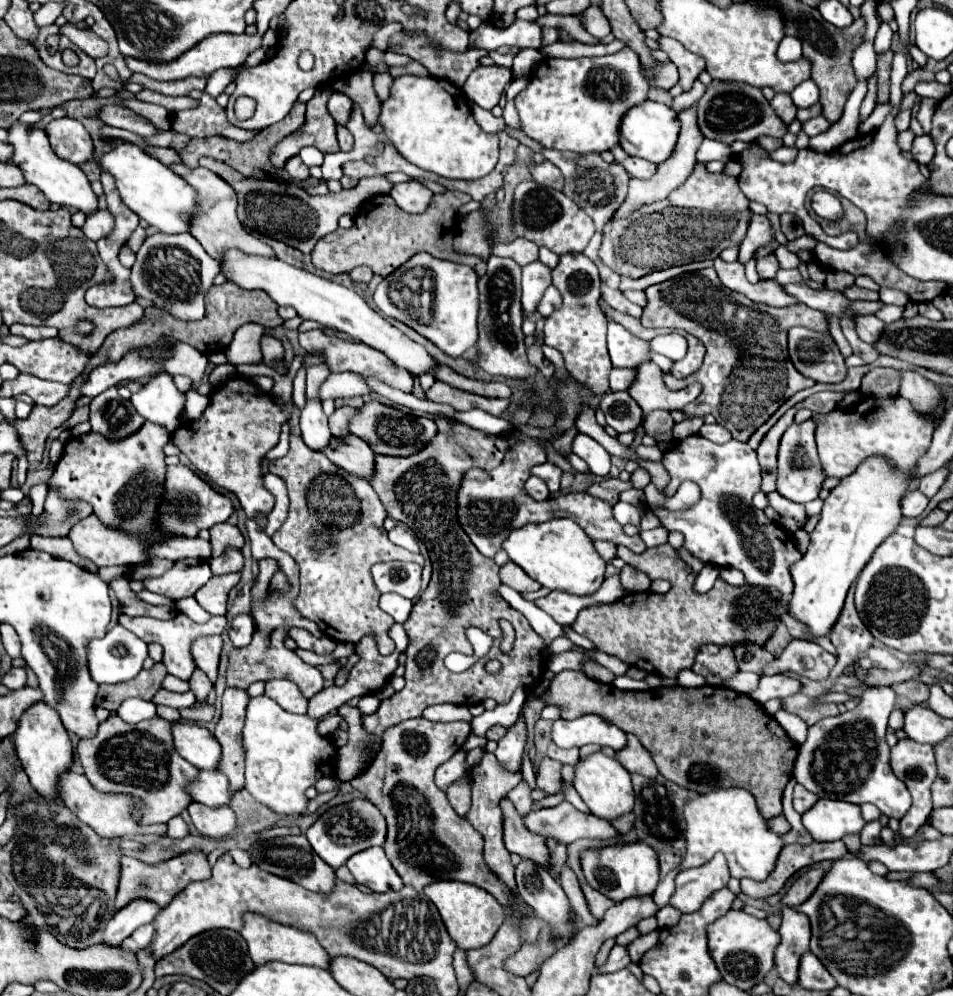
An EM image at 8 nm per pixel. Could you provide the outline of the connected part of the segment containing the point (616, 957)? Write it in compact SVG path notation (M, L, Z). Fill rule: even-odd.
M615 944L605 966L599 970L599 974L605 974L605 972L617 972L621 968L627 968L631 964L631 958L629 958L629 952L627 952L627 946L619 946Z

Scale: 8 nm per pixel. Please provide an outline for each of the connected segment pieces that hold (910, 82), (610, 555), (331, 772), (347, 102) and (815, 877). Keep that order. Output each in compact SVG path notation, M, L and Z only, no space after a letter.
M917 68L906 76L902 84L902 92L911 92L920 81L935 81L935 74L925 69Z
M605 540L595 542L595 550L597 550L597 552L601 554L601 558L607 560L607 562L611 562L613 558L617 558L617 546L615 546L615 544L609 544L609 542L605 542Z
M257 696L249 700L247 720L243 728L243 746L245 746L245 790L263 806L271 808L279 816L305 816L307 814L307 796L305 790L315 786L323 776L335 776L335 742L329 736L317 732L319 720L307 714L289 714L277 702L267 696Z
M333 92L329 102L327 102L327 108L331 112L331 116L335 118L337 124L347 124L349 122L349 116L351 116L351 110L353 110L353 100L341 92Z
M811 868L811 870L803 872L793 882L789 892L783 896L783 904L785 906L801 906L815 892L815 888L821 884L823 876L825 876L825 870L821 870L821 868Z

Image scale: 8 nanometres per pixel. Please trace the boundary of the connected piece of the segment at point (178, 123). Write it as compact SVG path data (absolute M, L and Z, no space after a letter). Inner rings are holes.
M207 92L199 100L199 108L177 112L171 120L171 128L193 138L207 138L207 136L225 136L233 140L251 140L259 130L243 130L229 124L225 108L221 108Z

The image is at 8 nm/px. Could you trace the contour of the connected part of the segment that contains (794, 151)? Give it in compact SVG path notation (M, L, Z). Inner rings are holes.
M783 146L783 148L779 148L779 150L775 150L775 152L769 152L769 156L773 158L773 160L779 160L779 162L793 162L795 158L797 158L797 154L799 154L799 148L795 148L795 146Z

